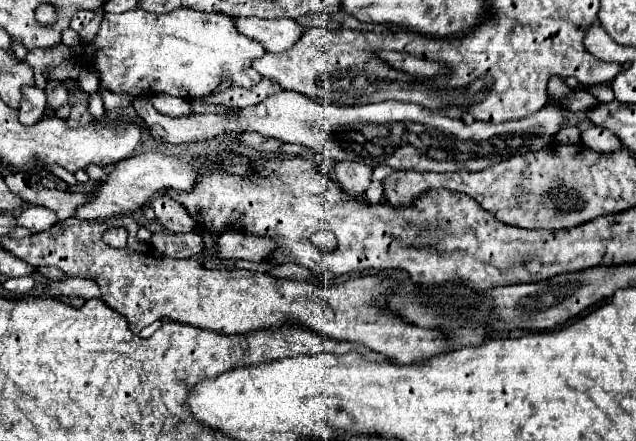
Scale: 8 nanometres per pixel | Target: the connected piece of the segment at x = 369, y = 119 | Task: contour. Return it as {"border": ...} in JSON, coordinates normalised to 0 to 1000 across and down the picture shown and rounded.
{"border":[[[440,206],[418,220],[412,234],[358,256],[311,256],[299,247],[296,261],[267,265],[248,256],[233,220],[211,224],[214,256],[226,270],[239,311],[270,329],[327,320],[355,302],[403,297],[415,311],[431,311],[447,324],[469,324],[494,338],[497,347],[525,365],[572,365],[575,374],[610,374],[623,388],[755,388],[802,351],[824,342],[849,342],[871,324],[871,302],[887,288],[887,261],[893,256],[874,234],[855,238],[846,256],[824,265],[821,274],[792,274],[767,283],[745,274],[733,283],[726,270],[711,270],[701,256],[673,252],[654,234],[597,229],[569,243],[531,243],[519,234],[494,229],[475,211]]]}

